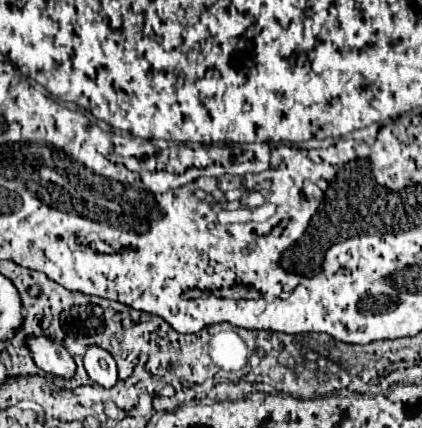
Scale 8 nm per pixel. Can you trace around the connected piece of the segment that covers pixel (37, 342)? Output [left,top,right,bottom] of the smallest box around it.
[28,337,76,379]

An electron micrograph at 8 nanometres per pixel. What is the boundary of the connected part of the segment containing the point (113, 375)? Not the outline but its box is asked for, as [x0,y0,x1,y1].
[84,347,118,389]

